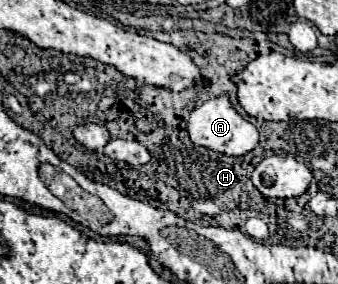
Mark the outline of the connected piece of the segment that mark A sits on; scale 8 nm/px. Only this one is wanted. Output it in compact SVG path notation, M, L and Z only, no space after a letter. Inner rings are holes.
M222 95L222 97L216 97L216 99L210 99L206 101L204 105L196 107L190 117L188 117L188 123L186 123L186 131L188 131L188 137L194 145L200 145L200 147L206 147L206 149L212 149L216 153L224 153L224 155L232 155L232 157L240 157L240 155L246 155L250 153L256 145L258 145L258 129L242 119L234 107L230 105L228 97Z

